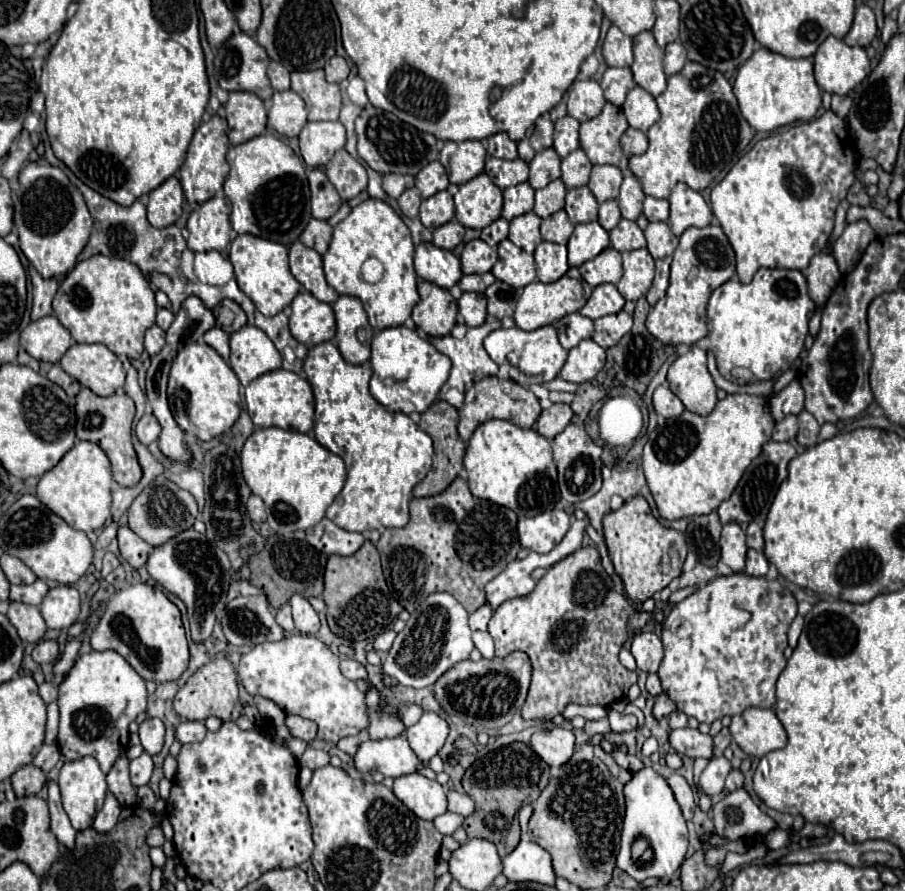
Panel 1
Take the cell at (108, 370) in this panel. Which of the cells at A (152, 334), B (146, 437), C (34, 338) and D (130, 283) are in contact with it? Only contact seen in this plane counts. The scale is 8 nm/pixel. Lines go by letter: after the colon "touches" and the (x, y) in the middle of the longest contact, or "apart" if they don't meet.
A: apart
B: apart
C: touches (65, 352)
D: touches (101, 344)

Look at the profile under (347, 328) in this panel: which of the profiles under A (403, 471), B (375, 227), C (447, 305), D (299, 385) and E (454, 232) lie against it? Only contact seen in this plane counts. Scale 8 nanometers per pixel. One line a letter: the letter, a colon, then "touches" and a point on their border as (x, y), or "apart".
A: touches (347, 361)
B: touches (363, 308)
C: apart
D: apart
E: apart

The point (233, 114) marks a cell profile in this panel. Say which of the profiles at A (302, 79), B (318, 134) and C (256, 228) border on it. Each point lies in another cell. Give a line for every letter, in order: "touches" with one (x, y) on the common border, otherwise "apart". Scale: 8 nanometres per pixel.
A: apart
B: apart
C: touches (248, 140)

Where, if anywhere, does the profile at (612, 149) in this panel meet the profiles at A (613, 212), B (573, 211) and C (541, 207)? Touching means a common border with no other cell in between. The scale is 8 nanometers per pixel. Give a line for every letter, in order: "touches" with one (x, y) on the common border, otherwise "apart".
A: apart
B: apart
C: apart

